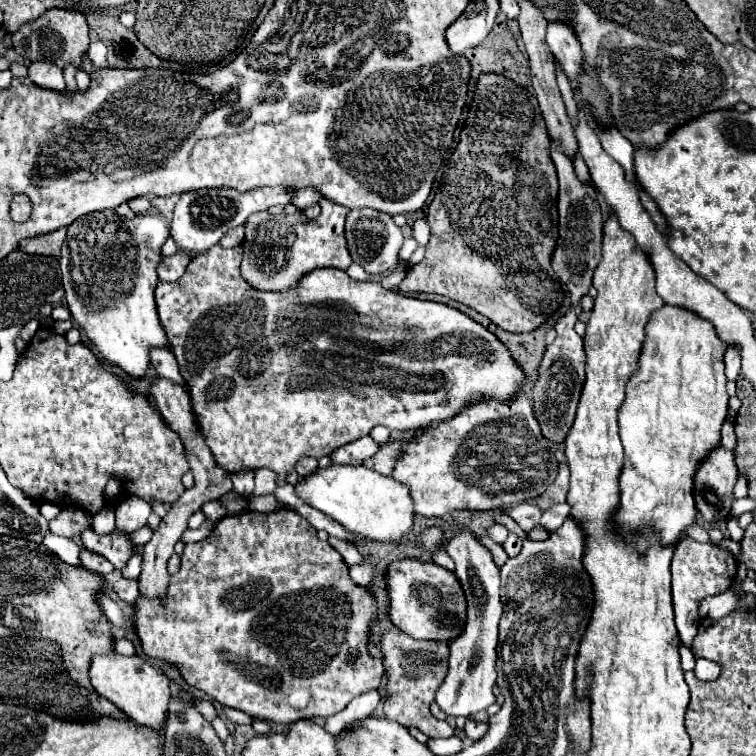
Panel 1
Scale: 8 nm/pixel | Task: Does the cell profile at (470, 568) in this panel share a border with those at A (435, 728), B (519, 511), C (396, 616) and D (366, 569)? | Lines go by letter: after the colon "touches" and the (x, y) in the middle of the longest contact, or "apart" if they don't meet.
A: touches (446, 671)
B: apart
C: touches (466, 605)
D: apart

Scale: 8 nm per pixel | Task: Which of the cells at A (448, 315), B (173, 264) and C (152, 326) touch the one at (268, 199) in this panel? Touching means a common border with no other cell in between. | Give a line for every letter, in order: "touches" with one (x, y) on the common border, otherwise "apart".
A: touches (205, 251)
B: touches (185, 251)
C: touches (169, 227)

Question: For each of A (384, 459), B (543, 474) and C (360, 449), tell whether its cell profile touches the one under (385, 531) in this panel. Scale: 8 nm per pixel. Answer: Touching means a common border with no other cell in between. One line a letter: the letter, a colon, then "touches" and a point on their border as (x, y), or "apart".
A: touches (374, 470)
B: touches (409, 492)
C: touches (347, 464)

